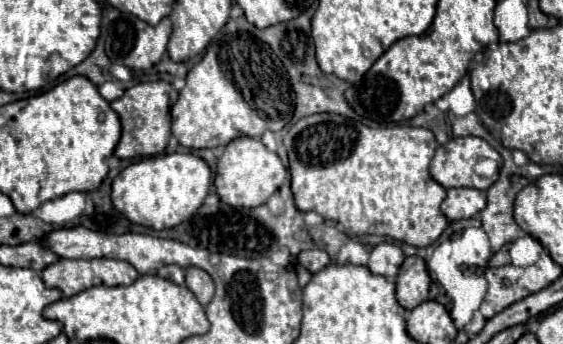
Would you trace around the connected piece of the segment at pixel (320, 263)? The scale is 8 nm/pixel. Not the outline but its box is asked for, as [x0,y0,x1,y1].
[299,249,331,273]

